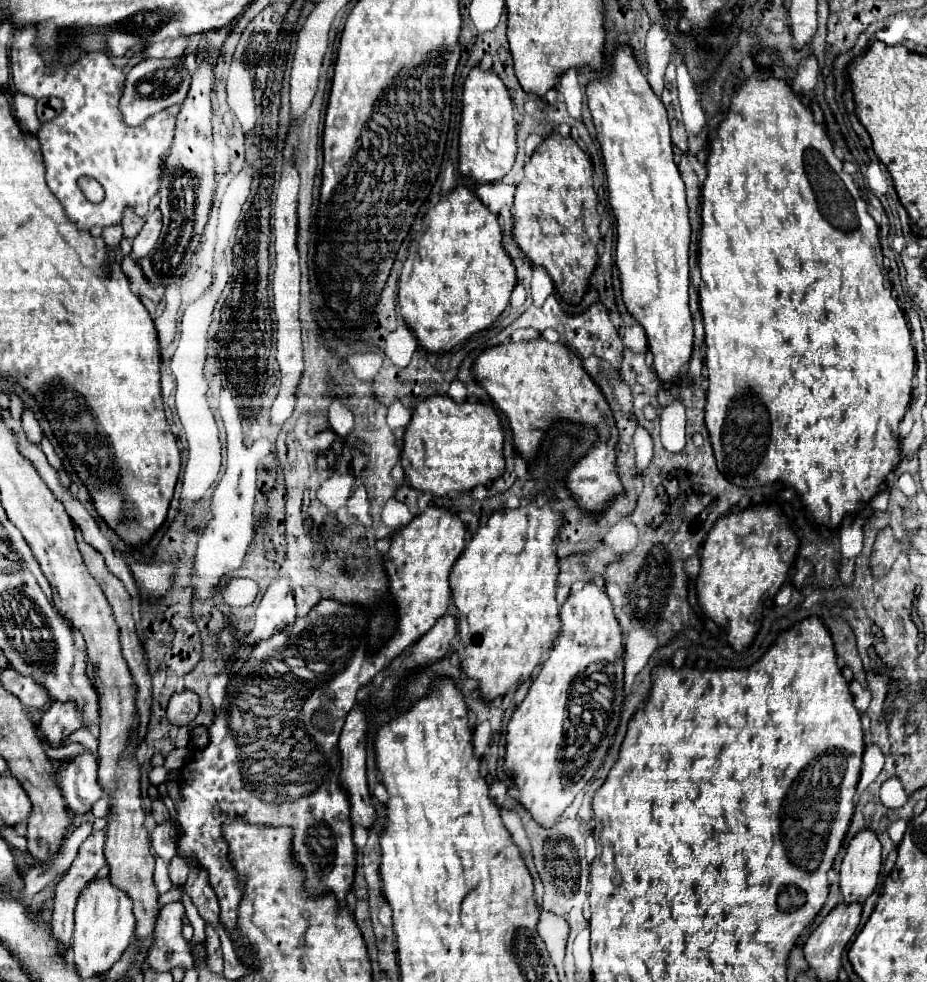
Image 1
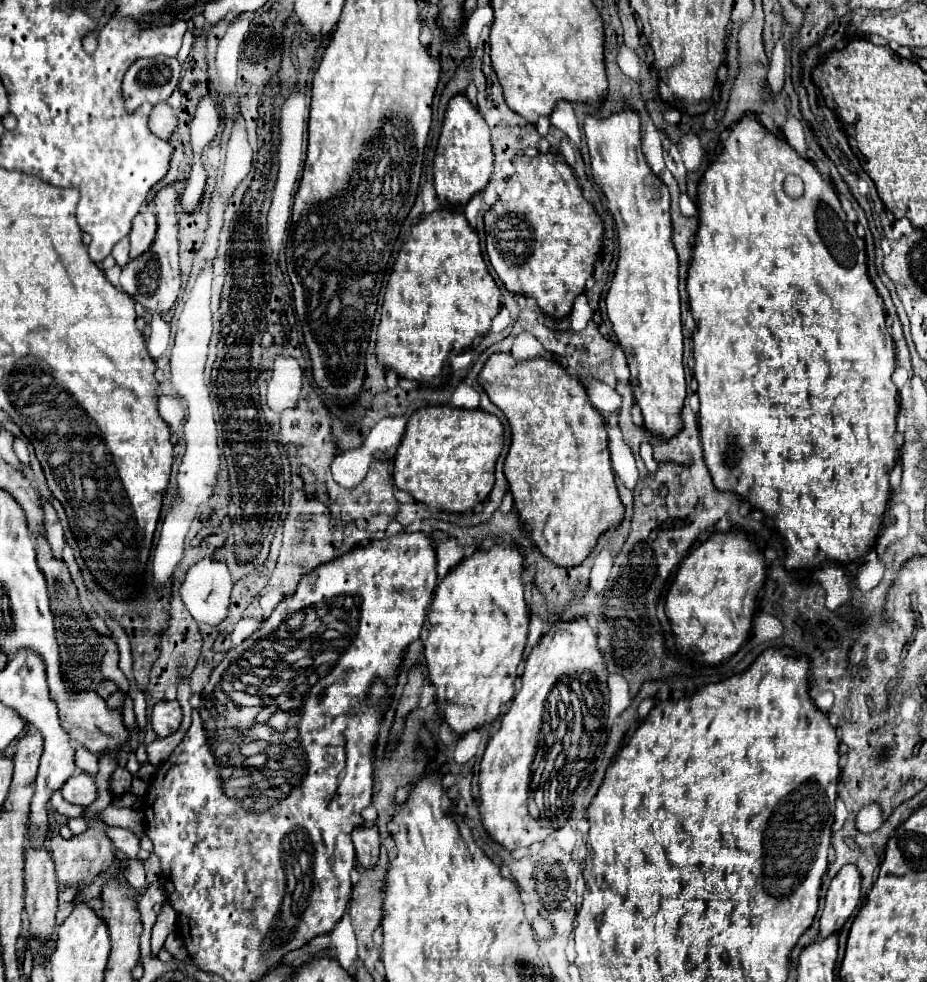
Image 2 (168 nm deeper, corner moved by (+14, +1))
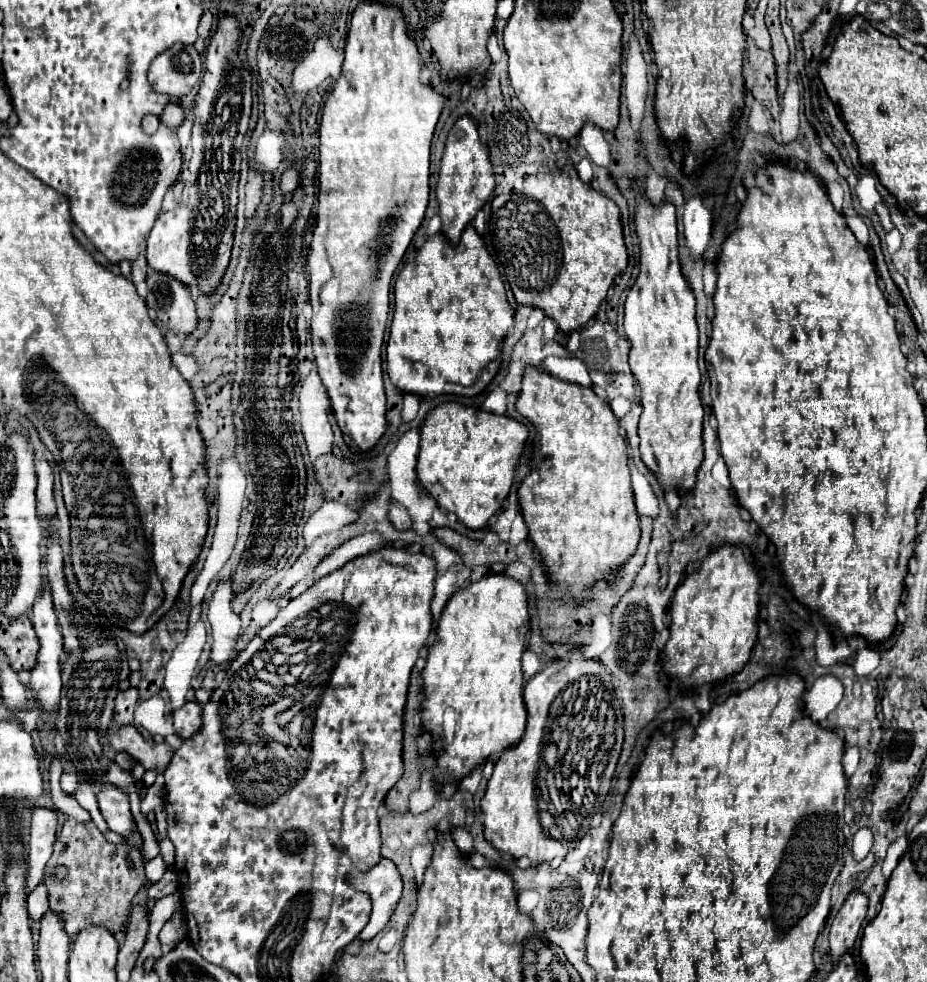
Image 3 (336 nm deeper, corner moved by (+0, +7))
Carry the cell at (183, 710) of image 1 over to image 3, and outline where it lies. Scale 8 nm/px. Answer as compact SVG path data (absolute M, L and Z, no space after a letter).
M186 703L184 707L172 713L172 719L176 735L186 741L194 737L194 733L200 733L202 729L202 707L198 703Z

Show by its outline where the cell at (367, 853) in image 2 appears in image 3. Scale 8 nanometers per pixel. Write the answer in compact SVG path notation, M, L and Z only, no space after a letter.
M380 859L374 869L366 873L352 873L350 881L358 891L370 895L372 915L364 931L358 935L360 941L370 941L380 931L384 931L386 923L390 921L402 897L402 879L390 859Z

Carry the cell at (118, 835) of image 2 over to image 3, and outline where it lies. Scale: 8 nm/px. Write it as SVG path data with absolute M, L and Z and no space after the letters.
M163 772L157 775L155 783L148 788L147 794L141 800L141 811L147 816L149 811L153 811L155 806L161 806L164 801L164 775Z

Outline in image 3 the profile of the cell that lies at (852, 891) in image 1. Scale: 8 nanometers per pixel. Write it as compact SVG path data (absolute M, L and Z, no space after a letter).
M850 893L830 929L830 953L834 961L838 961L854 947L866 911L868 911L868 897L864 893Z

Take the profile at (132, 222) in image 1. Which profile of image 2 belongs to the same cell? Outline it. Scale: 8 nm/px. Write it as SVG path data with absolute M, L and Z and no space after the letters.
M124 237L124 239L120 239L120 243L116 243L116 247L112 249L112 257L116 259L116 263L118 263L118 267L122 267L122 265L126 265L128 263L128 237Z

